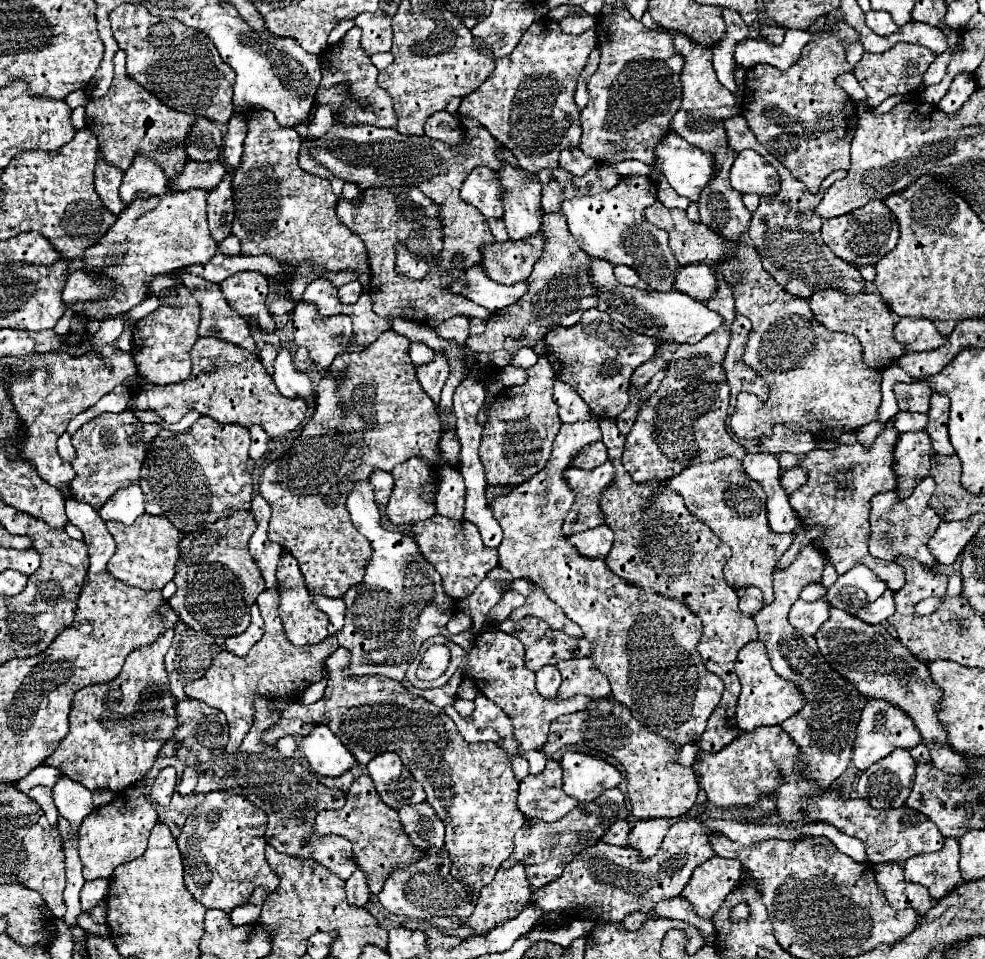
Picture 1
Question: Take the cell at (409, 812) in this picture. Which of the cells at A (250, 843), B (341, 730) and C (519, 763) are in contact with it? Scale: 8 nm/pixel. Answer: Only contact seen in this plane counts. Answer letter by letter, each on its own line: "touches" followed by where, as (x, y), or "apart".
A: apart
B: touches (440, 820)
C: apart

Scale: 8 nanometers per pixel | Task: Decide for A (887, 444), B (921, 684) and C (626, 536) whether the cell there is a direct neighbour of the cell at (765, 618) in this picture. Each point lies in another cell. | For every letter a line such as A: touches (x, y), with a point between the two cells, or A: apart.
A: touches (818, 549)
B: touches (836, 669)
C: touches (755, 626)

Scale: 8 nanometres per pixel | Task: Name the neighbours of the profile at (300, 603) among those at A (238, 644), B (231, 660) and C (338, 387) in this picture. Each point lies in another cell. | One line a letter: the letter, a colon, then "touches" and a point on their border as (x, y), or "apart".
A: apart
B: touches (284, 630)
C: touches (299, 568)

